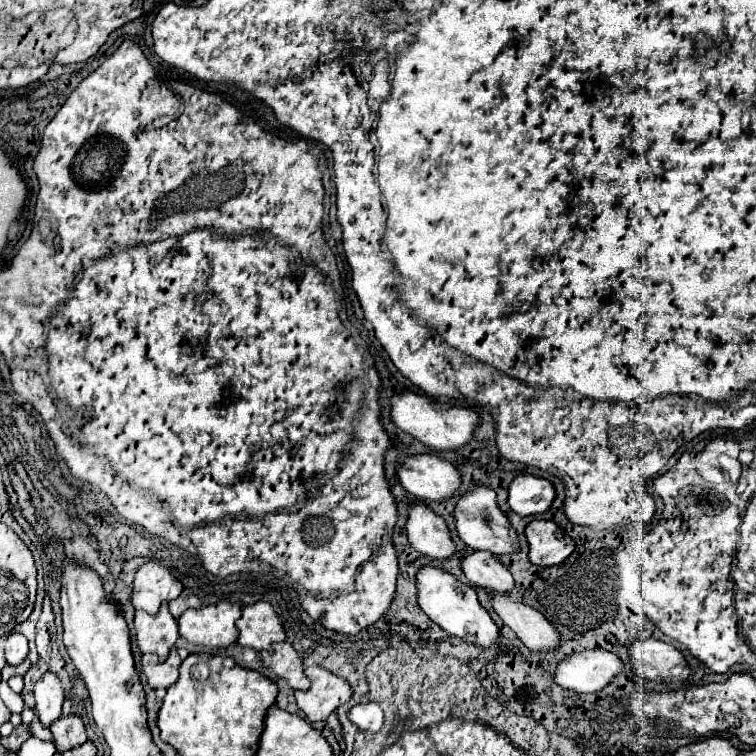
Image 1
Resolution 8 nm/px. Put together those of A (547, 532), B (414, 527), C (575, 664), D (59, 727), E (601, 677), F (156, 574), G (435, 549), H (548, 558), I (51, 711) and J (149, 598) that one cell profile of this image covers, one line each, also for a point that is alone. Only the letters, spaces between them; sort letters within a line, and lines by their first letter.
A H
B G
C E
D
F J
I

